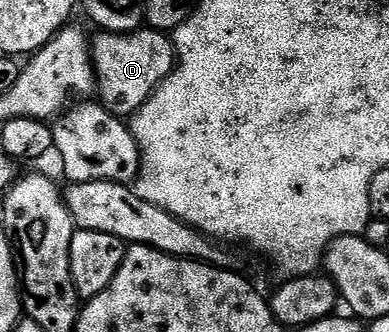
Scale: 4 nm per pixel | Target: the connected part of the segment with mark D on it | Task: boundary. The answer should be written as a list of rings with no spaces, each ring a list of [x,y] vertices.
[[[139,29],[127,35],[98,33],[92,39],[92,71],[96,76],[97,98],[102,106],[119,117],[130,117],[139,111],[150,94],[174,72],[175,62],[174,44],[165,31]]]

